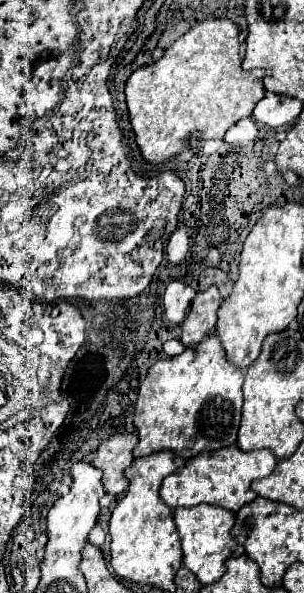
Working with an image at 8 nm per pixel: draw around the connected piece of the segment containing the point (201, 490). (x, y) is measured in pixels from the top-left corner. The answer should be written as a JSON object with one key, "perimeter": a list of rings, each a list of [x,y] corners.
{"perimeter":[[[237,446],[221,448],[215,452],[201,452],[197,458],[189,458],[185,468],[167,476],[161,484],[161,498],[169,508],[191,508],[197,504],[221,506],[225,510],[237,512],[243,504],[257,498],[251,490],[251,482],[257,478],[265,478],[273,472],[277,458],[269,450],[253,450],[243,452]]]}

